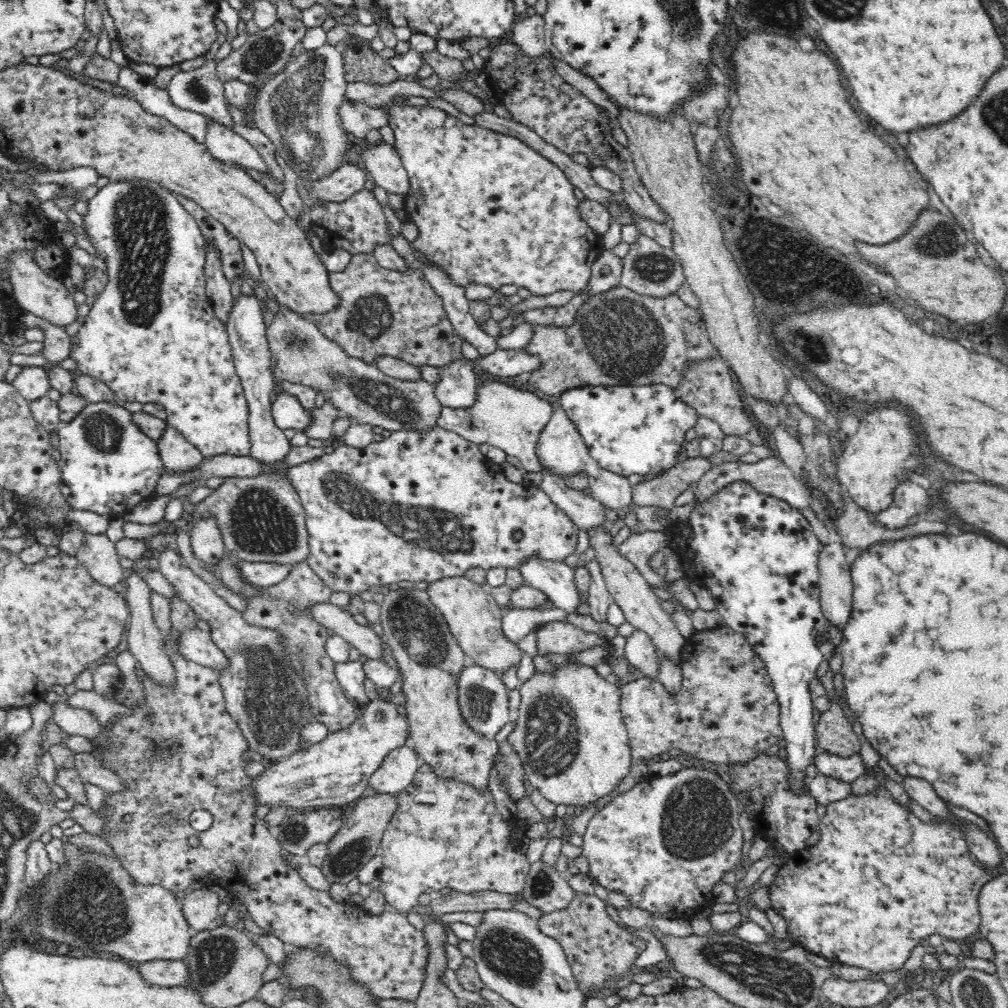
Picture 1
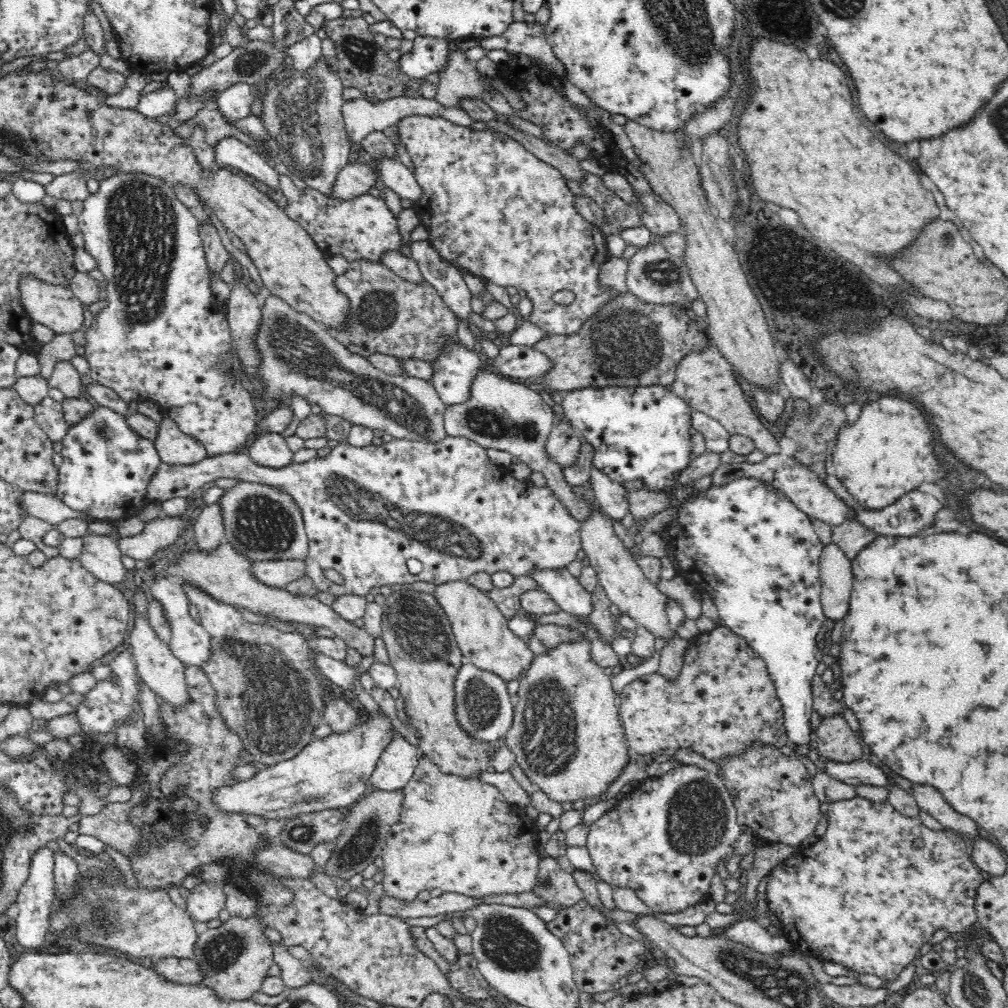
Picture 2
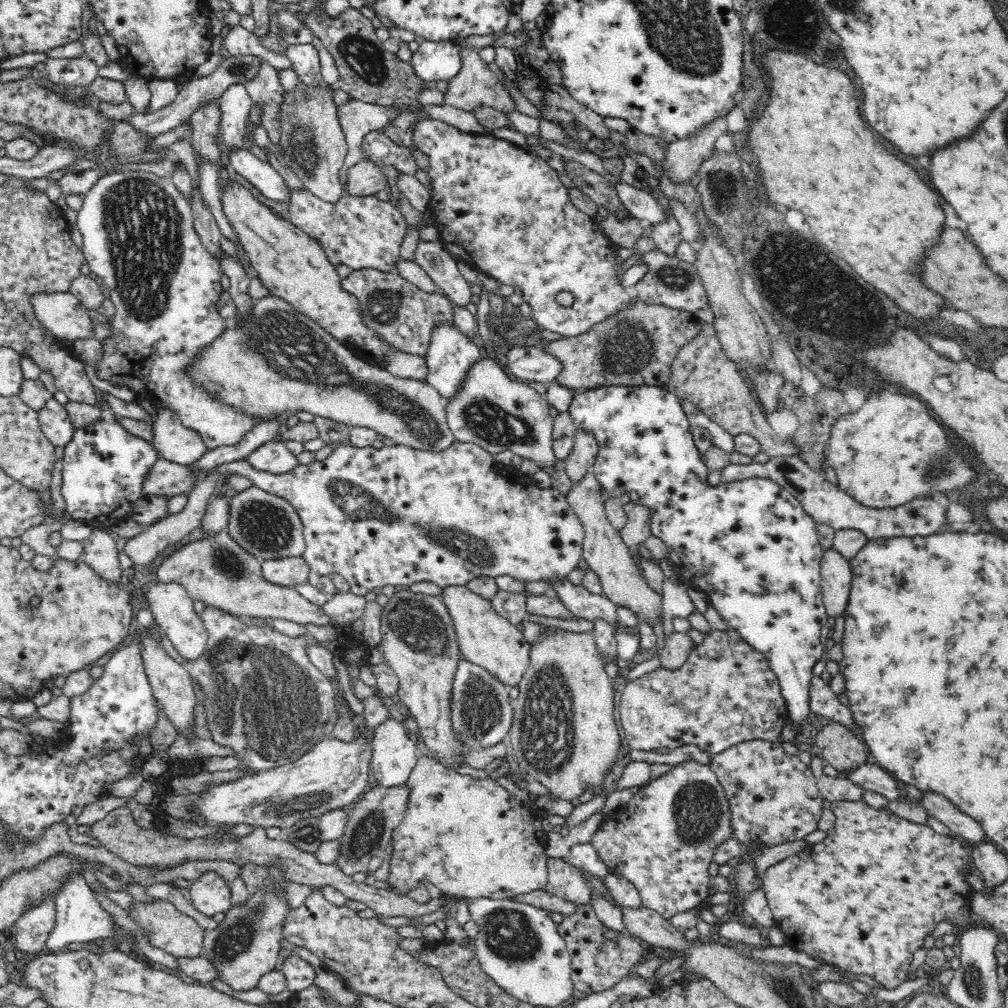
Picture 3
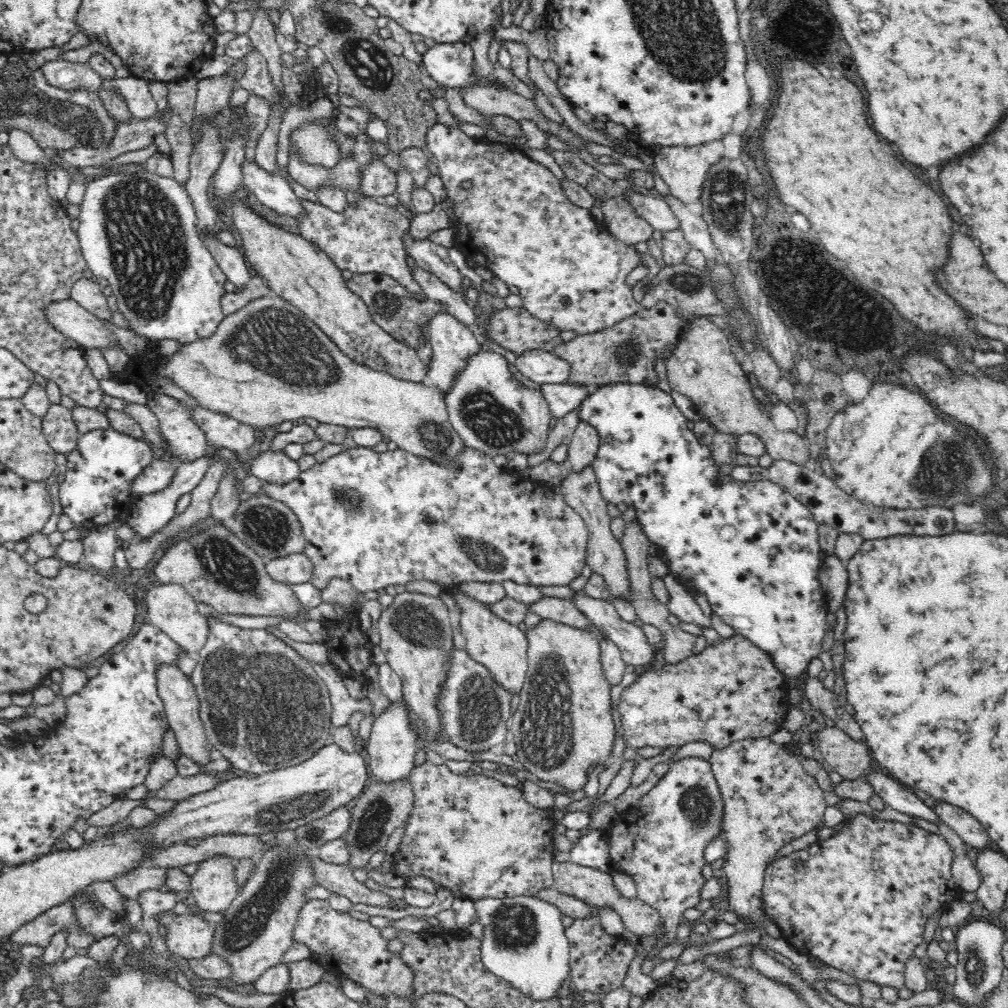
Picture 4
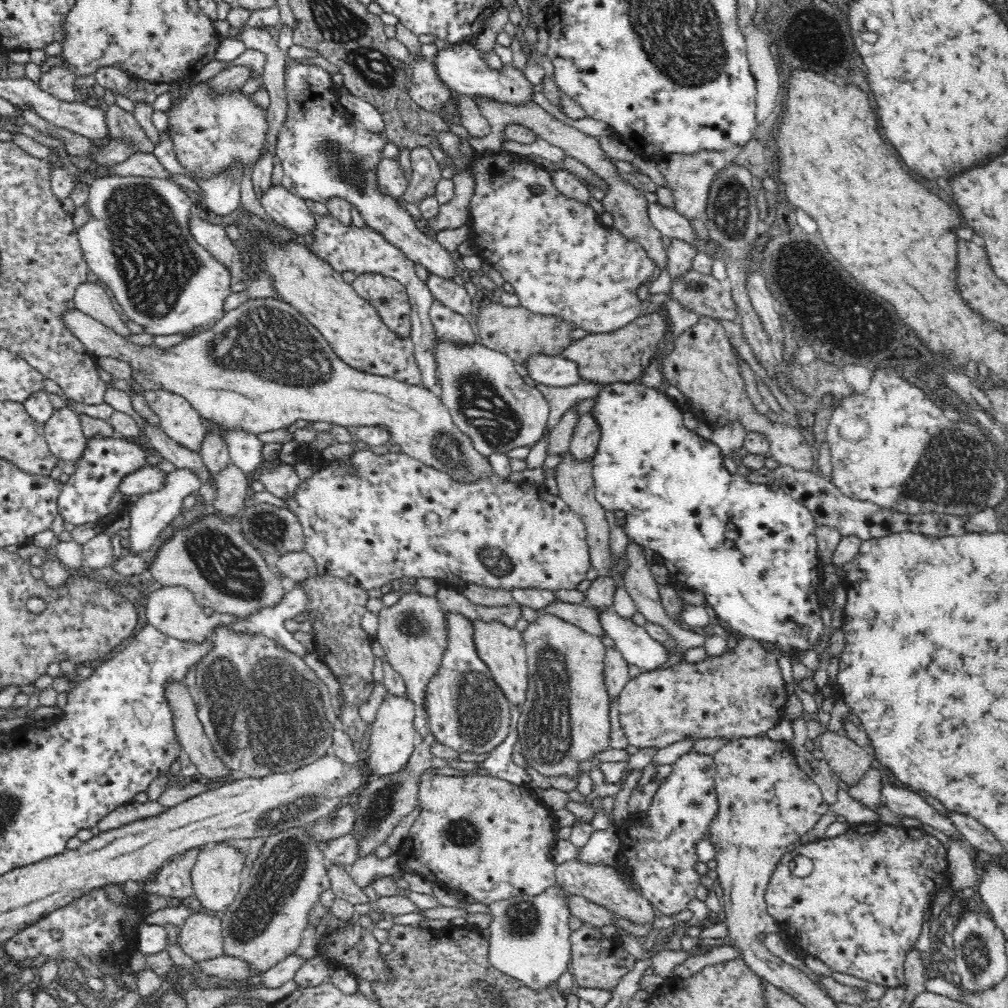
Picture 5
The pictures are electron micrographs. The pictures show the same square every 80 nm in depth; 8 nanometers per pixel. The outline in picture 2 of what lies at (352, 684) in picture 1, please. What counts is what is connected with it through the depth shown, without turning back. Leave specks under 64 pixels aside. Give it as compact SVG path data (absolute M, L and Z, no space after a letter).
M318 651L314 652L312 657L314 657L315 666L320 674L332 685L342 687L344 690L348 688L352 690L354 680L358 680L361 674L368 672L370 666L376 662L375 658L368 656L363 658L358 668L350 668L344 661L335 660Z

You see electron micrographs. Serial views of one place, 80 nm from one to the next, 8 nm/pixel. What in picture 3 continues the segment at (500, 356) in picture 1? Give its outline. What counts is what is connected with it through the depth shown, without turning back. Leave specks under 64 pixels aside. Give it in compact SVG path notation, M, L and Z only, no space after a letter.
M525 346L509 348L506 368L516 379L534 380L547 385L555 382L562 372L563 364L542 348Z

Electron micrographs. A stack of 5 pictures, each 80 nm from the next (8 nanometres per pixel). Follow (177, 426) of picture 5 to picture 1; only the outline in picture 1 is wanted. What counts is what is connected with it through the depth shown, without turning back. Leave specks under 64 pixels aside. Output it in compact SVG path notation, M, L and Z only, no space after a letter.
M170 424L157 440L157 447L165 470L188 470L198 466L204 458L198 448Z

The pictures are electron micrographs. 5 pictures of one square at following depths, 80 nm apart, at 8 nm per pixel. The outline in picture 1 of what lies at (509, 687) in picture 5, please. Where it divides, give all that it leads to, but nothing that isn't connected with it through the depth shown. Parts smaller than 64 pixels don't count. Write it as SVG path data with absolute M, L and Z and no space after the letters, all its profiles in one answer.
M466 576L448 577L429 583L426 591L432 604L446 618L446 624L464 654L474 659L477 666L499 675L520 666L524 652L518 644L512 643L504 635L502 631L504 610L498 606L486 587L472 582Z

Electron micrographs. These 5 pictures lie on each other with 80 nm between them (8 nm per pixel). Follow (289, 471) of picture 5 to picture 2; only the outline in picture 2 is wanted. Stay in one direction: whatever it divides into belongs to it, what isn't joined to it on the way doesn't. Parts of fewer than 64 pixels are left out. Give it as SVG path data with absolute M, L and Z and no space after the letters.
M257 432L254 433L255 437L251 439L251 445L248 452L249 457L254 461L254 463L263 467L279 469L284 468L293 462L293 452L288 448L288 445L286 444L286 441L284 440L284 436L282 434L266 433L265 435L257 436Z

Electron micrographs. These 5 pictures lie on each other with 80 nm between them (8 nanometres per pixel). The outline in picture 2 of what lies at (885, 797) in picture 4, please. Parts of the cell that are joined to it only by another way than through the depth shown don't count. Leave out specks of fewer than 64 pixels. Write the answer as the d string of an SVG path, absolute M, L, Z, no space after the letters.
M860 759L852 764L837 764L834 761L823 760L826 763L826 773L834 778L854 786L866 785L890 791L893 782L888 780L879 764Z

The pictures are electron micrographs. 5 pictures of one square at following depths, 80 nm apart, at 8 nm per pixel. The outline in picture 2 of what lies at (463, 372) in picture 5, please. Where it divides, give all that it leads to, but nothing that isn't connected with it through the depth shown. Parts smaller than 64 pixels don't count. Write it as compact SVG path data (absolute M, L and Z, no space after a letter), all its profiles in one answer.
M487 364L478 368L470 386L470 398L462 404L447 405L444 426L448 435L464 437L477 442L482 448L506 450L526 462L533 471L542 472L549 488L579 521L588 516L588 507L580 501L563 475L563 467L548 456L546 443L552 432L557 413L544 402L540 393L522 383L510 381Z

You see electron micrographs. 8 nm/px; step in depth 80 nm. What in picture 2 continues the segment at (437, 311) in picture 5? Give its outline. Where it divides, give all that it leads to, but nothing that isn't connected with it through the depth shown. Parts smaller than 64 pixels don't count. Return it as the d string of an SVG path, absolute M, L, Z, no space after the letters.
M458 338L444 340L430 365L434 372L426 381L437 390L446 405L462 404L470 398L472 380L482 367L476 352L466 348Z

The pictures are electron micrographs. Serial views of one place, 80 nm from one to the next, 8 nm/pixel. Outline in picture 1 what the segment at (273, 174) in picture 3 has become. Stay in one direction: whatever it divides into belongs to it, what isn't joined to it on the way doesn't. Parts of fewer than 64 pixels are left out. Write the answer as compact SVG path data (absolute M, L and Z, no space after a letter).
M220 123L207 126L206 146L209 154L216 160L230 165L255 170L258 173L268 173L269 167L253 148L233 128Z

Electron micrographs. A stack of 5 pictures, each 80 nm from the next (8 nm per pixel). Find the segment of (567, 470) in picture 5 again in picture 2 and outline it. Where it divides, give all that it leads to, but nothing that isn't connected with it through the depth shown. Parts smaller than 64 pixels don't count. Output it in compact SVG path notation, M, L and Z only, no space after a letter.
M584 495L576 497L580 501L584 501L586 507L588 507L588 516L579 521L581 526L581 549L588 558L589 566L596 571L599 584L604 589L604 594L610 599L610 602L618 606L618 610L634 618L638 625L646 628L651 634L654 634L654 637L665 638L667 642L670 641L676 633L671 630L668 617L666 617L665 594L660 592L658 587L646 578L640 565L616 535L612 520L602 514L600 506L594 505Z

